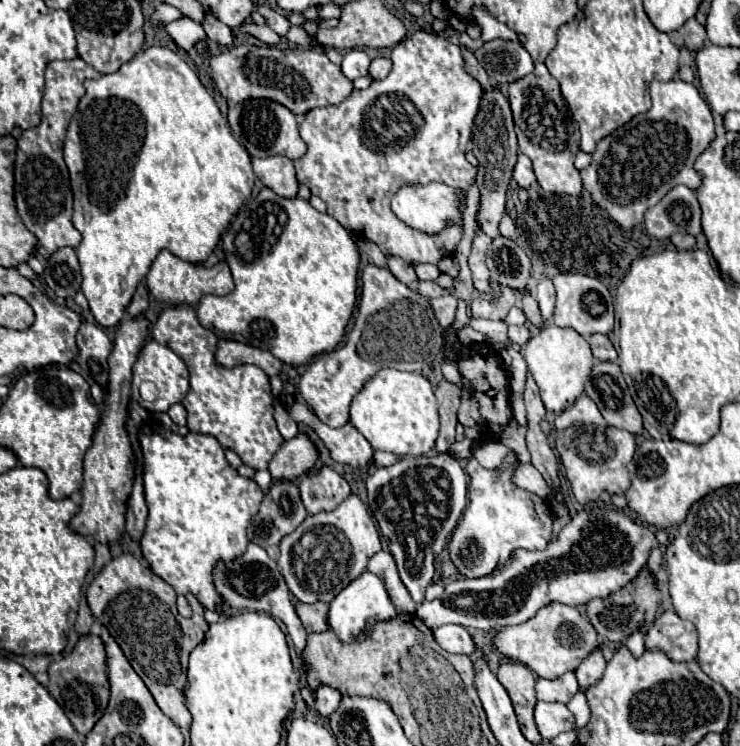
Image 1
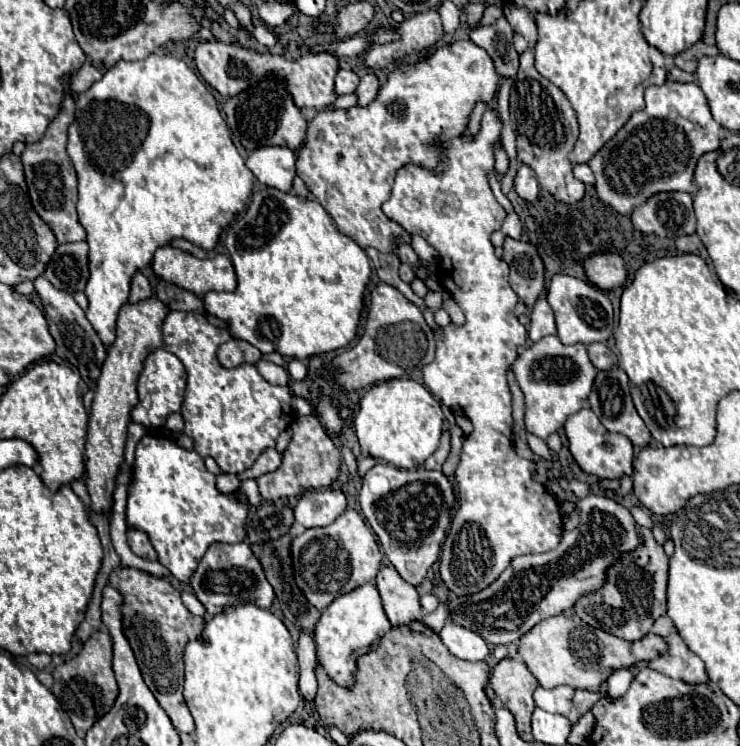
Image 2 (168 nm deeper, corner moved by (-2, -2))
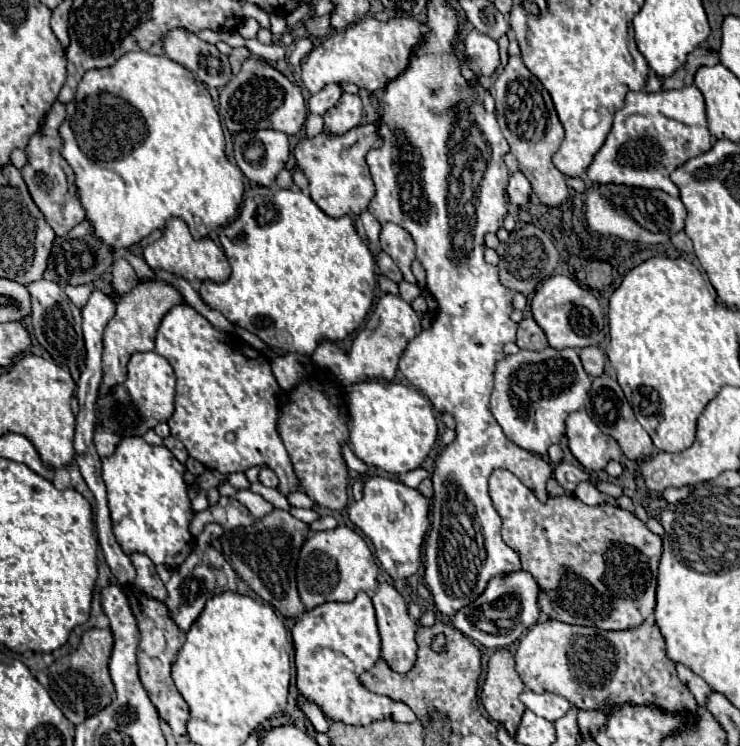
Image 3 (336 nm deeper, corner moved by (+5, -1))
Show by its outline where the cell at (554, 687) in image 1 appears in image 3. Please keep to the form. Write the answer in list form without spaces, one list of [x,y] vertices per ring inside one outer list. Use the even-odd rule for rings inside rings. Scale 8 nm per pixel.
[[[524,689],[522,691],[520,701],[530,711],[534,711],[536,715],[540,715],[540,717],[544,717],[548,721],[560,719],[568,711],[568,707],[570,707],[568,699],[564,699],[562,695],[556,695],[556,693],[540,693],[538,695],[538,693],[530,691],[530,689]]]

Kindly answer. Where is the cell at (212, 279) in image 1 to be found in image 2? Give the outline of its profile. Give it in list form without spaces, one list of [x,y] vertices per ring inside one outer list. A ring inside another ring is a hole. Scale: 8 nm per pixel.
[[[161,246],[161,248],[157,248],[157,252],[153,256],[153,272],[159,278],[167,280],[167,282],[173,282],[173,284],[177,284],[177,286],[181,286],[185,290],[195,292],[197,296],[205,296],[211,290],[217,290],[217,292],[233,292],[235,286],[237,286],[237,278],[235,278],[235,270],[233,270],[231,258],[225,256],[225,254],[217,254],[215,258],[199,260],[193,254],[183,252],[179,248]]]

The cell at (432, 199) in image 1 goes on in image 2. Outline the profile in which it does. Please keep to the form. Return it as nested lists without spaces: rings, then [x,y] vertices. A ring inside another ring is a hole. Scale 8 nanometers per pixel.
[[[487,108],[481,118],[479,132],[475,136],[461,134],[455,140],[443,144],[445,158],[437,164],[435,170],[405,164],[395,176],[391,198],[381,206],[389,220],[397,222],[411,234],[423,236],[439,252],[439,284],[451,294],[455,304],[465,314],[463,326],[455,326],[451,322],[449,326],[435,332],[435,358],[423,368],[423,382],[427,390],[447,408],[459,406],[473,424],[473,432],[463,442],[461,460],[453,474],[457,488],[457,508],[453,512],[447,538],[441,546],[439,560],[441,580],[455,596],[469,596],[481,592],[499,578],[499,574],[511,564],[515,556],[539,554],[557,548],[563,536],[559,502],[545,490],[543,484],[533,480],[535,462],[519,458],[511,444],[513,420],[507,370],[517,358],[517,344],[527,342],[527,330],[523,324],[519,324],[517,316],[513,314],[513,308],[519,298],[509,286],[509,266],[495,256],[495,248],[489,240],[491,232],[499,230],[507,216],[489,186],[489,174],[495,172],[495,148],[501,142],[501,128],[503,124],[499,120],[499,112]]]

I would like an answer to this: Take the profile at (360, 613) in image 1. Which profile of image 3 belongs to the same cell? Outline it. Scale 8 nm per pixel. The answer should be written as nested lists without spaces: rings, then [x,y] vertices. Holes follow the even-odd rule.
[[[360,591],[352,601],[322,603],[312,611],[302,613],[292,629],[292,639],[296,651],[298,691],[306,699],[312,699],[326,717],[348,725],[368,725],[384,717],[404,723],[416,721],[416,715],[408,705],[370,693],[358,681],[360,673],[370,669],[380,655],[380,635],[368,593]]]

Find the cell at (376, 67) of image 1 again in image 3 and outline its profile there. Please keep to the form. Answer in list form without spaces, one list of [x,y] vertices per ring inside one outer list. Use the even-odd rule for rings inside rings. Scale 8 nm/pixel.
[[[342,93],[340,101],[330,111],[326,111],[324,129],[340,135],[340,133],[356,127],[362,121],[362,115],[364,115],[364,109],[362,109],[360,95]]]

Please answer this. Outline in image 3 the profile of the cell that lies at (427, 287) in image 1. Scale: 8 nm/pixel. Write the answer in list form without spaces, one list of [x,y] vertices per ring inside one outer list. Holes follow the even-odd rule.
[[[402,281],[398,287],[400,287],[400,297],[402,297],[406,303],[412,303],[412,301],[420,295],[420,289],[418,289],[416,285],[408,283],[408,281]]]

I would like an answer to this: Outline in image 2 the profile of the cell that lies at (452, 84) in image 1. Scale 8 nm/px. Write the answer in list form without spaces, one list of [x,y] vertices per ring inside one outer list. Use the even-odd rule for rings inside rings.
[[[471,40],[437,48],[425,60],[393,70],[369,106],[319,112],[309,122],[305,144],[297,154],[297,176],[307,184],[309,192],[315,194],[319,204],[327,208],[335,226],[343,234],[351,236],[361,248],[373,246],[379,252],[395,252],[391,244],[393,236],[401,236],[405,242],[409,242],[409,234],[381,212],[381,204],[391,196],[395,172],[405,164],[417,164],[435,170],[443,158],[441,136],[447,132],[447,126],[467,126],[475,102],[489,102],[497,92],[497,86],[499,74],[495,72],[491,56],[487,56],[487,52]]]

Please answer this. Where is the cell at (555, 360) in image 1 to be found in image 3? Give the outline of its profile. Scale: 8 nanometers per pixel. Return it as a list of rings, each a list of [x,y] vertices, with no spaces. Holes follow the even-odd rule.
[[[522,349],[516,355],[506,355],[498,361],[490,405],[496,421],[502,425],[510,441],[530,453],[546,455],[548,447],[558,443],[564,435],[566,417],[572,411],[584,409],[588,401],[588,387],[590,377],[582,367],[576,349]]]

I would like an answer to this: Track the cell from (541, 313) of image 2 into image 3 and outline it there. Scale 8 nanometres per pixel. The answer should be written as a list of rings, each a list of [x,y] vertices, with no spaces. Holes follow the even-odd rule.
[[[526,315],[520,323],[518,323],[518,337],[516,337],[516,345],[520,349],[540,349],[546,347],[546,333],[542,331],[542,327],[534,321],[532,315]]]

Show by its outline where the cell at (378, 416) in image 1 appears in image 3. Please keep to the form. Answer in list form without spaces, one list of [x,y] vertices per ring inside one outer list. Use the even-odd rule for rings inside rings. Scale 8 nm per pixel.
[[[364,381],[346,387],[344,393],[346,407],[350,411],[350,445],[358,459],[366,465],[374,465],[388,473],[406,473],[422,465],[422,461],[432,451],[438,437],[438,423],[432,413],[430,401],[420,395],[416,389],[406,387],[396,381]]]

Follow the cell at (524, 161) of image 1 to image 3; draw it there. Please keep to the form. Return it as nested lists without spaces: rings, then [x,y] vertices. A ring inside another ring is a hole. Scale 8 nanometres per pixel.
[[[516,171],[514,175],[510,175],[508,197],[510,197],[512,205],[518,205],[518,207],[526,205],[530,199],[530,193],[532,193],[532,187],[530,187],[530,181],[524,177],[524,173]]]

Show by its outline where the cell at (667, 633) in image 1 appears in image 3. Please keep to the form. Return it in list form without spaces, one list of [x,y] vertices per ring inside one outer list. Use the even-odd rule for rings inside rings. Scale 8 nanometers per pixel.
[[[676,665],[676,671],[678,671],[678,677],[680,677],[680,681],[692,691],[692,695],[696,697],[696,701],[698,701],[698,705],[704,705],[706,703],[706,695],[710,693],[710,685],[702,679],[702,677],[698,677],[690,667],[686,667],[686,665]]]

